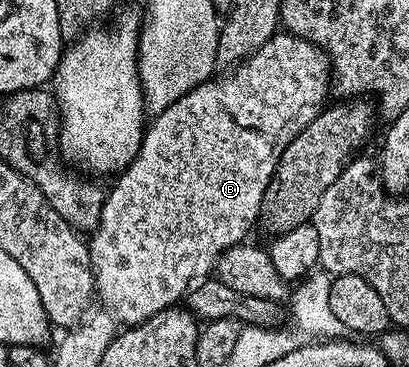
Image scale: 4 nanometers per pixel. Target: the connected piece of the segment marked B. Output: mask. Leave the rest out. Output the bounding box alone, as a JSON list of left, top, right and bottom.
[87,32,331,320]

